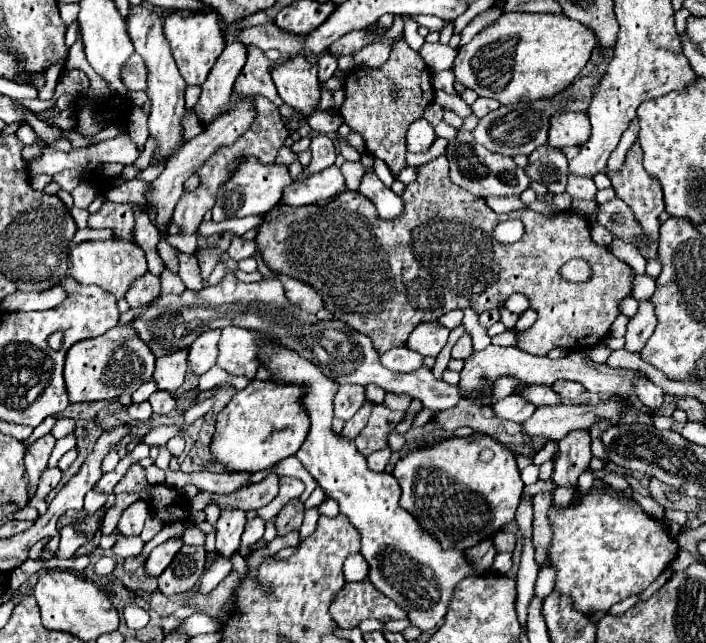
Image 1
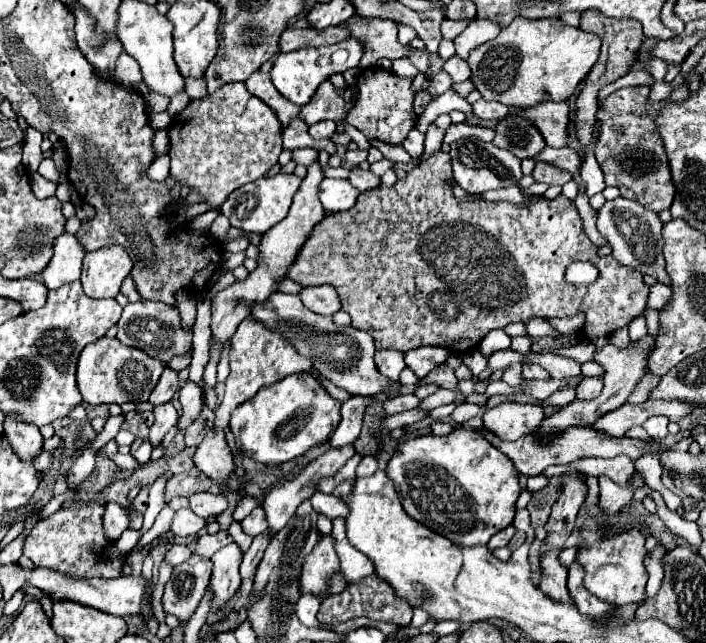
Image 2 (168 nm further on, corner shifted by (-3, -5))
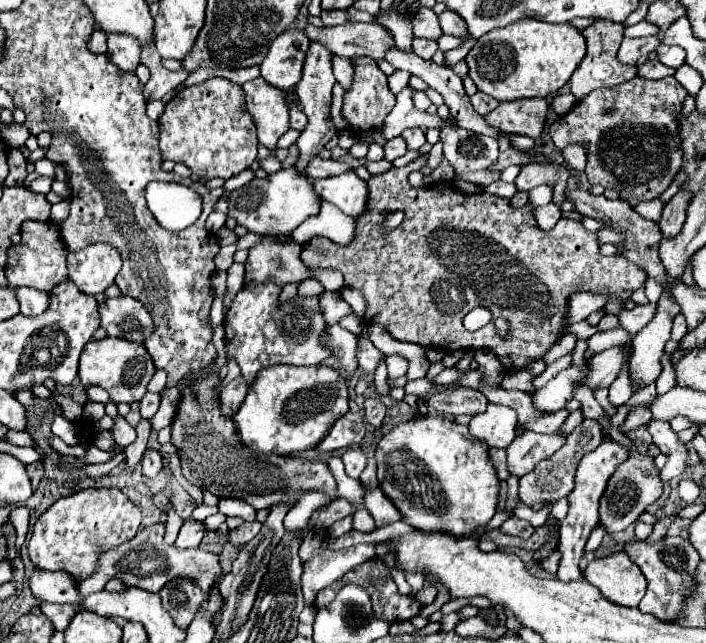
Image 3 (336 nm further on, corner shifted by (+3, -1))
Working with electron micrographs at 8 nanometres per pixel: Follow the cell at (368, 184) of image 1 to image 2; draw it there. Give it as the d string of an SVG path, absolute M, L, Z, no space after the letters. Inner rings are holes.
M355 167L349 171L349 177L347 177L353 187L357 187L359 191L369 191L369 189L375 189L381 185L381 179L377 175L373 175L371 171L363 171L361 167Z

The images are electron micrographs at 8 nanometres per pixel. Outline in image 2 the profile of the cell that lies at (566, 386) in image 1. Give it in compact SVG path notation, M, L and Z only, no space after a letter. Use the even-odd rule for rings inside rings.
M583 379L579 385L577 385L577 399L595 399L603 389L603 379Z

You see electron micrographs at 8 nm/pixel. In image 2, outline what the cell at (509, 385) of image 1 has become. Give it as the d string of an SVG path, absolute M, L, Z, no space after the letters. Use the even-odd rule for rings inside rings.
M523 363L523 379L547 379L547 377L551 377L551 375L541 365Z

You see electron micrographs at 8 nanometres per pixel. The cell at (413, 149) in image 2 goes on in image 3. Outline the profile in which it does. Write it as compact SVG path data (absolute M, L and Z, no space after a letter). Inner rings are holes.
M395 137L395 139L387 141L387 145L385 145L385 159L387 161L395 161L397 157L401 157L405 153L407 153L407 143L403 137Z

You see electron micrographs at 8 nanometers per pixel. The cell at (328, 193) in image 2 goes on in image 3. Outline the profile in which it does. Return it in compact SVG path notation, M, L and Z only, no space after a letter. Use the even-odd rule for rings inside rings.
M353 171L337 175L337 177L317 179L317 181L313 181L313 189L325 201L339 207L345 215L355 217L365 211L367 183L363 179L359 179Z

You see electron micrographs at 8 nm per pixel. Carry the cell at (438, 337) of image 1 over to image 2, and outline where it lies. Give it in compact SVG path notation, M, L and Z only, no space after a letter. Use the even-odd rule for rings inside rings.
M417 347L405 353L405 365L413 369L417 379L423 379L437 365L445 363L449 355L451 351L447 351L445 347Z

